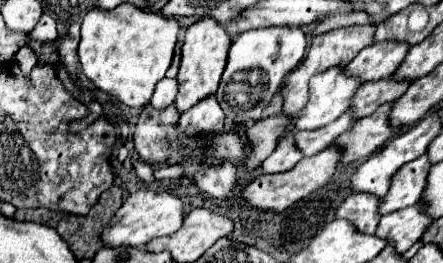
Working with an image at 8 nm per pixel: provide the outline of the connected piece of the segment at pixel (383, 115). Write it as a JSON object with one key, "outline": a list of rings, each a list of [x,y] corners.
{"outline":[[[382,104],[374,114],[360,118],[352,130],[344,132],[334,142],[342,148],[342,164],[366,160],[400,132],[400,128],[390,126],[390,112],[392,104]]]}

